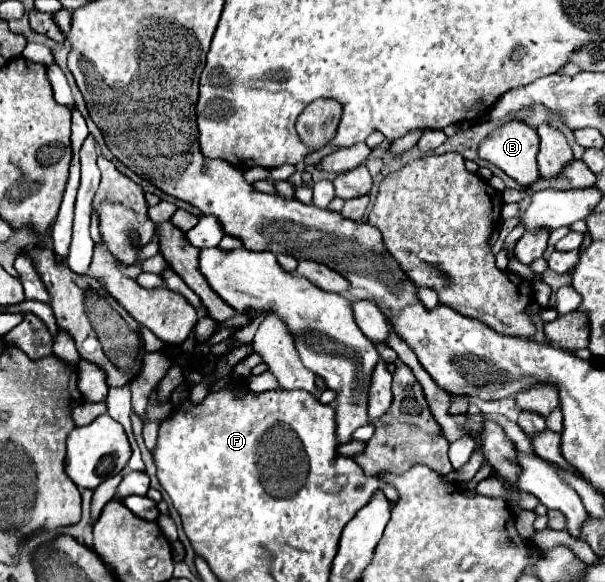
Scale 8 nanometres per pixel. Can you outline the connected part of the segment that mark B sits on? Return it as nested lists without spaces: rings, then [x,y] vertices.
[[[508,121],[494,129],[480,145],[480,159],[494,163],[500,167],[508,177],[512,177],[520,187],[532,187],[538,181],[538,165],[536,165],[536,153],[538,153],[538,137],[532,127],[520,121]]]

